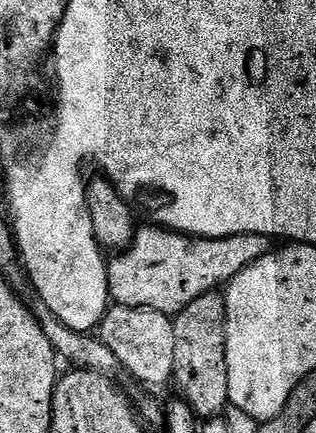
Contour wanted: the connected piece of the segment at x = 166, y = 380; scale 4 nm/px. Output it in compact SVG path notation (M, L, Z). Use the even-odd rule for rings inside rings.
M113 305L101 318L99 336L107 347L111 347L111 355L115 355L118 366L126 369L137 381L145 385L169 385L173 380L173 367L175 365L175 327L173 317L168 313L160 313L154 309L136 309Z

